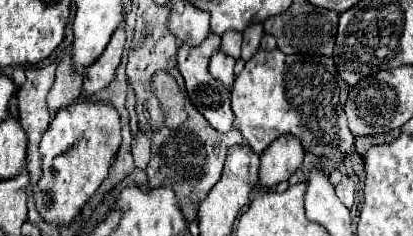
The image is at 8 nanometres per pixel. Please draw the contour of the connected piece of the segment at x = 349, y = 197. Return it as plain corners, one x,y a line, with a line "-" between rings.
343,176
341,182
337,184
337,196
341,198
341,202
351,208
353,202
355,202
355,186
353,186
353,180
349,176

